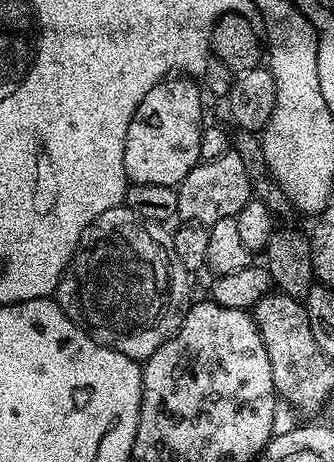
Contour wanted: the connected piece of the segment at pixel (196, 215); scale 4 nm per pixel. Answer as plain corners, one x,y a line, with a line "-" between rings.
228,152
225,156
217,156
217,160
200,161
198,166
185,176
185,180
177,187
178,217
187,224
198,224
211,227
217,220
234,218
245,208
245,204
253,197
251,181
245,172
245,164
241,164
241,156

